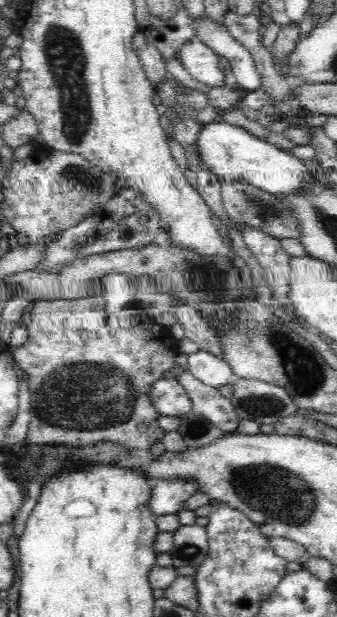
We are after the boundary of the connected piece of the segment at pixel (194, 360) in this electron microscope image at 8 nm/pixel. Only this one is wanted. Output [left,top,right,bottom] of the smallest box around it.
[185,349,234,388]

